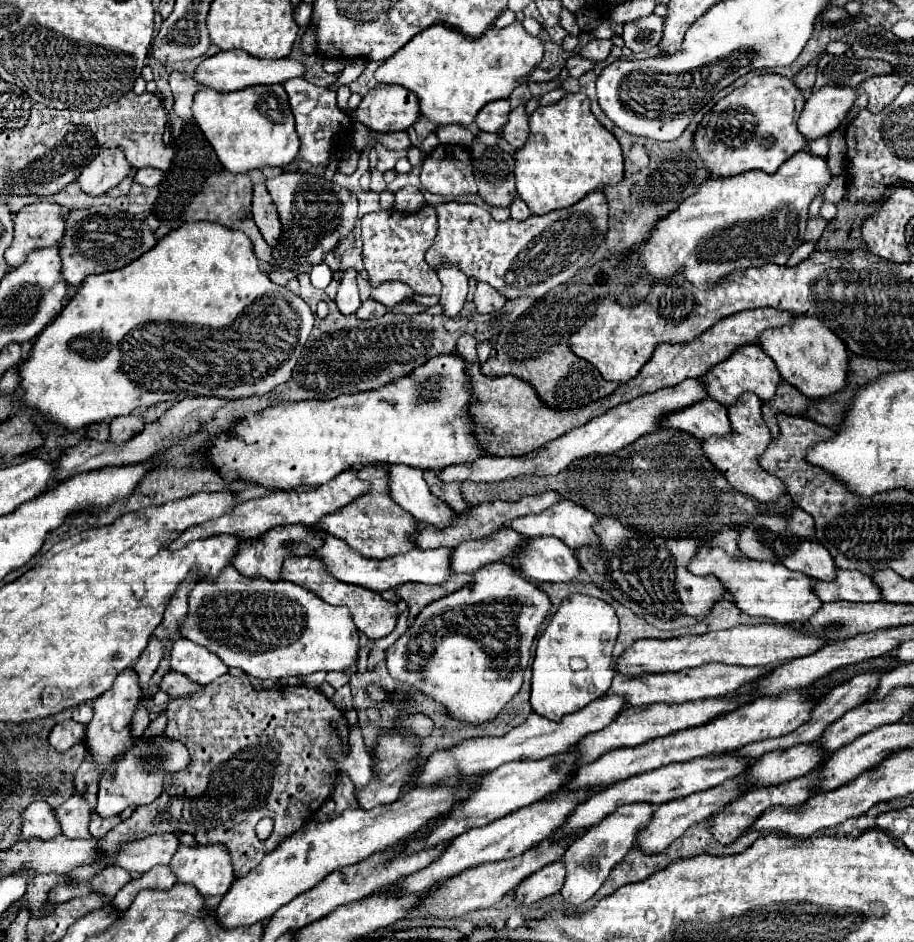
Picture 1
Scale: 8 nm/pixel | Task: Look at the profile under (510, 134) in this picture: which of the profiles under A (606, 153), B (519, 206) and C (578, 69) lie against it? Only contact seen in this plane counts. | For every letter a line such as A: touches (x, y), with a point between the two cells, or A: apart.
A: touches (528, 135)
B: apart
C: apart

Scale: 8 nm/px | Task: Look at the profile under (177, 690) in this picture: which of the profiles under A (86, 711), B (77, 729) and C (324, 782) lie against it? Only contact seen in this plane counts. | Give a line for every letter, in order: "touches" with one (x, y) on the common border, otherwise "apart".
A: apart
B: apart
C: touches (187, 694)

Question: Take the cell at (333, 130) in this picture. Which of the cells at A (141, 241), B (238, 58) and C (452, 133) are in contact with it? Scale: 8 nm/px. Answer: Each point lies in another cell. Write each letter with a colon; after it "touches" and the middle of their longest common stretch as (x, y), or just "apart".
A: apart
B: touches (292, 78)
C: apart

